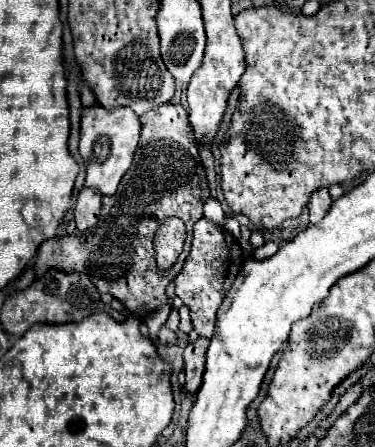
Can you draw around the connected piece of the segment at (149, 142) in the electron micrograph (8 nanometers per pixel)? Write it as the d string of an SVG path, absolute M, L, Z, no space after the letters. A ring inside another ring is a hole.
M165 103L149 109L141 115L141 125L143 129L135 161L123 175L117 193L103 197L101 221L89 231L47 239L39 249L35 275L40 277L45 269L55 265L67 271L87 271L101 293L113 295L129 313L145 319L167 303L165 287L179 273L187 257L187 249L191 249L193 225L203 217L203 203L209 197L209 185L197 153L193 129L181 105ZM171 215L183 219L187 225L187 239L177 263L169 271L163 271L155 263L153 235L163 219Z

